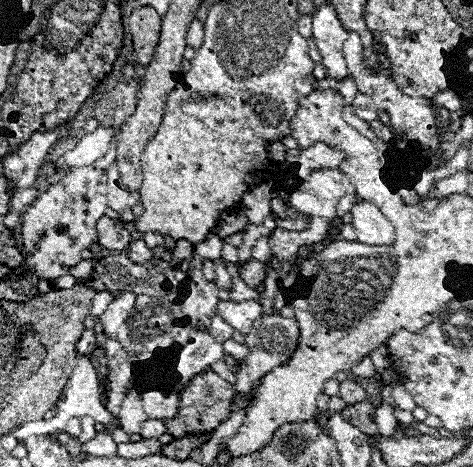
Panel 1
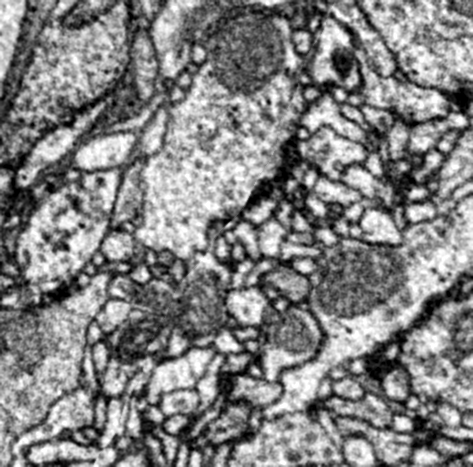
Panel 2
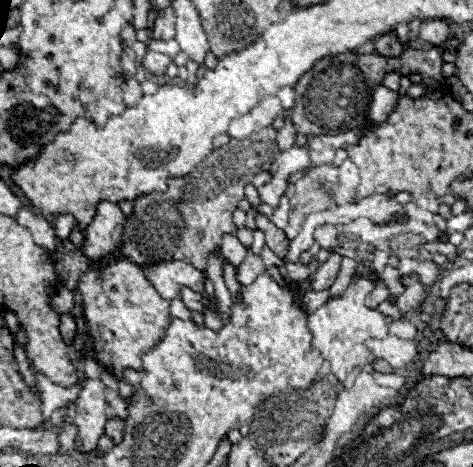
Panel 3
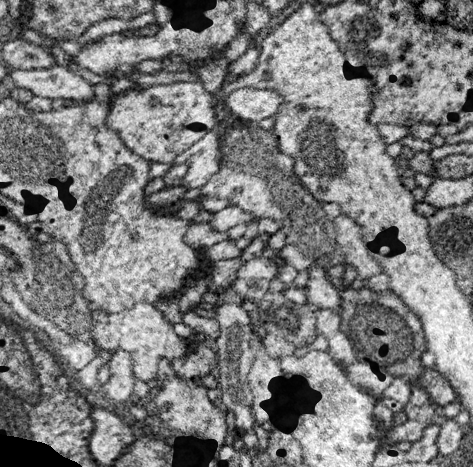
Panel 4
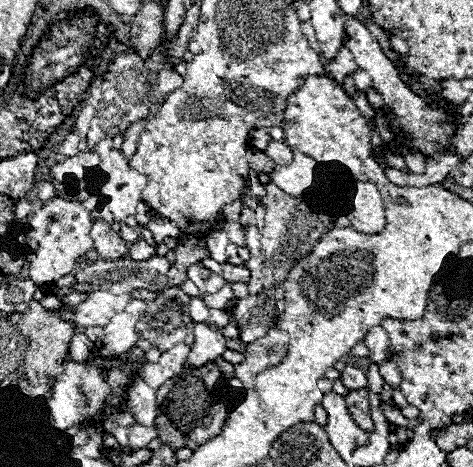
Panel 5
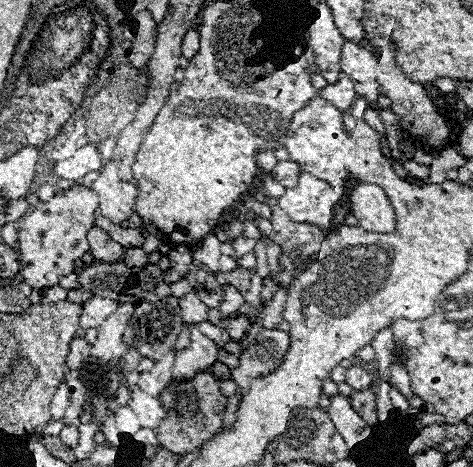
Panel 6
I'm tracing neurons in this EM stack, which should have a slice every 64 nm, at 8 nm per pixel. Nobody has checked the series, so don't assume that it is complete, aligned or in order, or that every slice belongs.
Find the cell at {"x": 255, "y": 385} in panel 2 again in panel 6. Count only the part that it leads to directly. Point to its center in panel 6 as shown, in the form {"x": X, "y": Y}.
{"x": 199, "y": 411}

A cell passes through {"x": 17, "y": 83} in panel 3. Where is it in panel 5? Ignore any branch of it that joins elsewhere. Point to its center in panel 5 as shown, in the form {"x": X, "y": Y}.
{"x": 450, "y": 361}

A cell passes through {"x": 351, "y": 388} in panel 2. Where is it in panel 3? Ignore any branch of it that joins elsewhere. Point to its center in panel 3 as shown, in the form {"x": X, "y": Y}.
{"x": 156, "y": 61}

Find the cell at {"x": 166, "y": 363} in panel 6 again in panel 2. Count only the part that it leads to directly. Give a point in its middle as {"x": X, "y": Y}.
{"x": 134, "y": 428}

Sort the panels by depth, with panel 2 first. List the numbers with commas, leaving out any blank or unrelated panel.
2, 1, 6, 5, 4, 3

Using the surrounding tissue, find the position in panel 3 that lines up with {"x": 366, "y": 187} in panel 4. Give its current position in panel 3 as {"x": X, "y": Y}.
{"x": 191, "y": 110}

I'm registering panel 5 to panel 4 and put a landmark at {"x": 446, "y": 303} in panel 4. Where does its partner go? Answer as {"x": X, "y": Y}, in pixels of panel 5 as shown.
{"x": 234, "y": 457}

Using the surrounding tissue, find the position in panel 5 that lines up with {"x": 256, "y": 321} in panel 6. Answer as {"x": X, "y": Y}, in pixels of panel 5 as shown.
{"x": 263, "y": 319}

